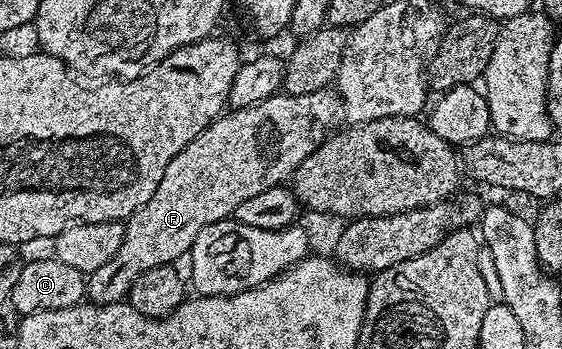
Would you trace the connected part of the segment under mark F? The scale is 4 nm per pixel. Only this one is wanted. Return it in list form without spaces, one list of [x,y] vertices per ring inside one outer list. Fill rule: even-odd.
[[[324,90],[309,92],[307,96],[277,94],[217,116],[184,147],[182,155],[166,166],[166,174],[162,174],[162,182],[158,182],[158,190],[154,190],[150,202],[128,217],[118,254],[98,266],[98,270],[87,273],[84,285],[87,303],[121,303],[138,274],[163,264],[171,265],[179,256],[187,257],[194,238],[207,224],[229,219],[246,198],[283,185],[316,149],[317,143],[325,139],[323,128],[332,116],[332,100],[327,94]],[[224,139],[255,152],[224,152]],[[184,180],[200,185],[187,188]]]

